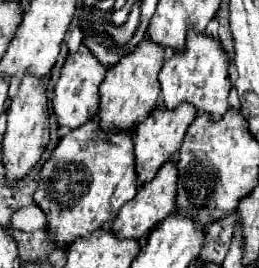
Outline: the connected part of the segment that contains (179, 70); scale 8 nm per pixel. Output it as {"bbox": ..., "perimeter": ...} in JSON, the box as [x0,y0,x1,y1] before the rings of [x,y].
{"bbox":[159,31,231,119],"perimeter":[[[189,31],[187,47],[183,53],[175,53],[169,61],[165,61],[159,83],[161,83],[161,97],[167,109],[175,109],[181,103],[191,103],[197,111],[207,113],[211,119],[219,119],[229,109],[227,97],[231,91],[229,73],[227,73],[227,55],[221,51],[219,41],[209,35],[195,35]]]}

